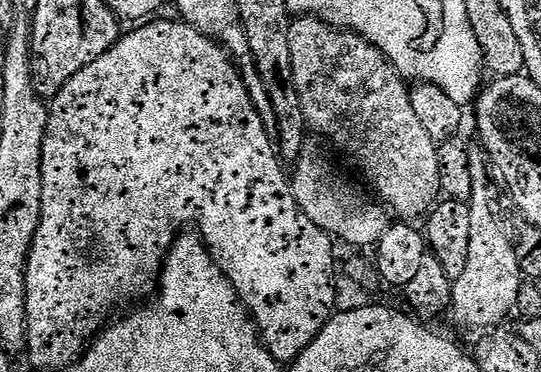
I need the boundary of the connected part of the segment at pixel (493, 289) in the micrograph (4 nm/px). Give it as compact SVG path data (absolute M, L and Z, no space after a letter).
M470 155L470 174L472 175L470 258L466 258L466 270L462 270L462 278L452 281L450 312L451 315L456 315L457 322L464 328L492 330L503 325L500 323L512 316L514 302L518 302L518 290L522 277L513 241L509 233L507 236L500 229L499 222L492 217L492 196L488 193L489 165L485 157L480 156Z

